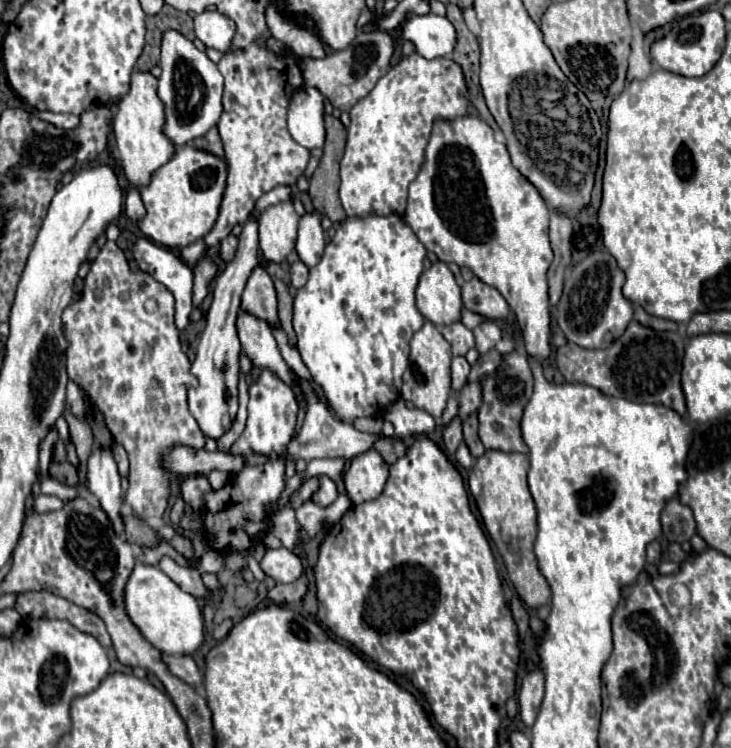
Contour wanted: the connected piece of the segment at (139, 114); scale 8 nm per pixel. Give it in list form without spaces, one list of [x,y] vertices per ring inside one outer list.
[[[133,71],[131,75],[131,89],[121,101],[117,103],[117,113],[113,119],[113,133],[115,133],[115,147],[117,155],[123,163],[123,171],[129,179],[131,185],[143,187],[149,183],[151,173],[165,165],[175,147],[173,143],[161,133],[165,121],[163,113],[163,103],[157,97],[157,77],[151,75],[149,71]]]

